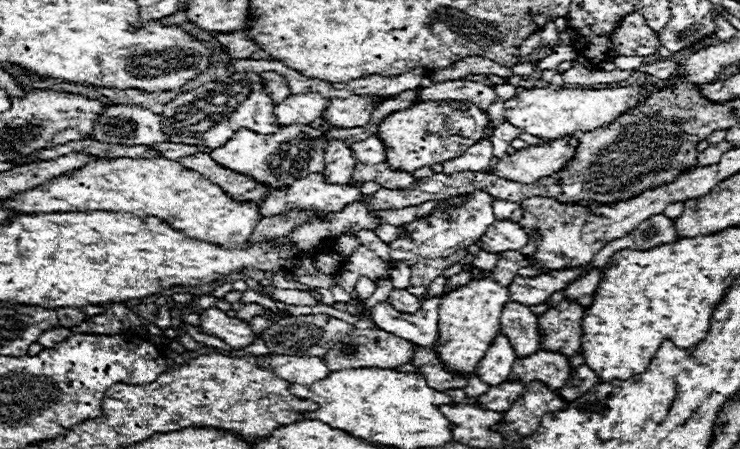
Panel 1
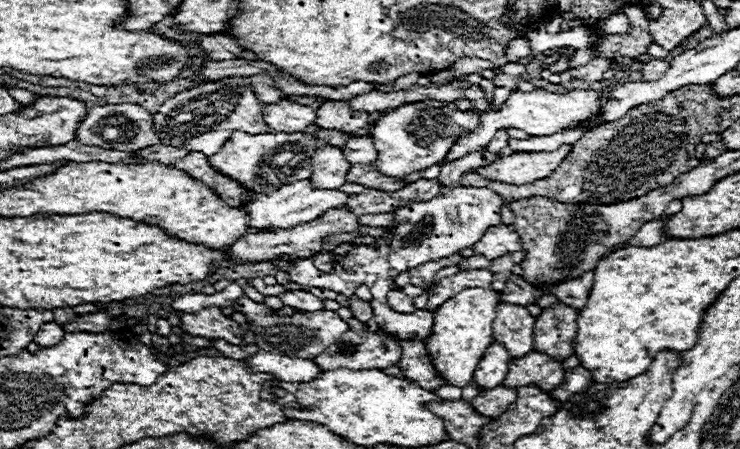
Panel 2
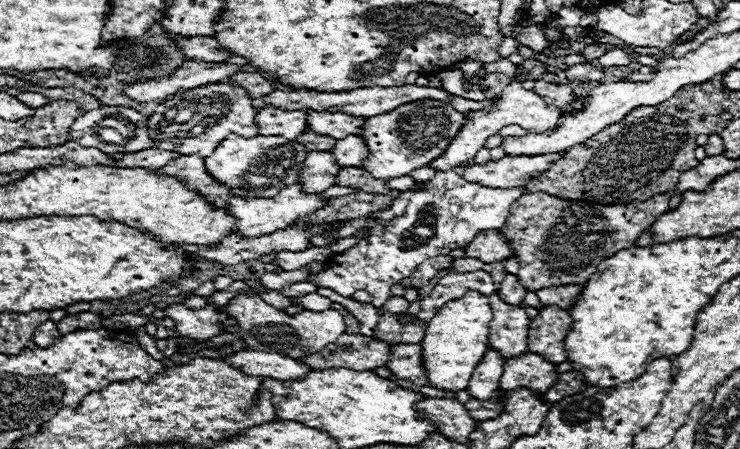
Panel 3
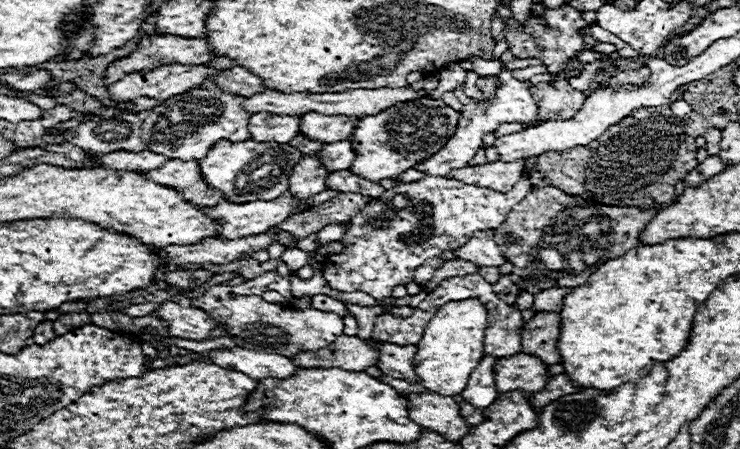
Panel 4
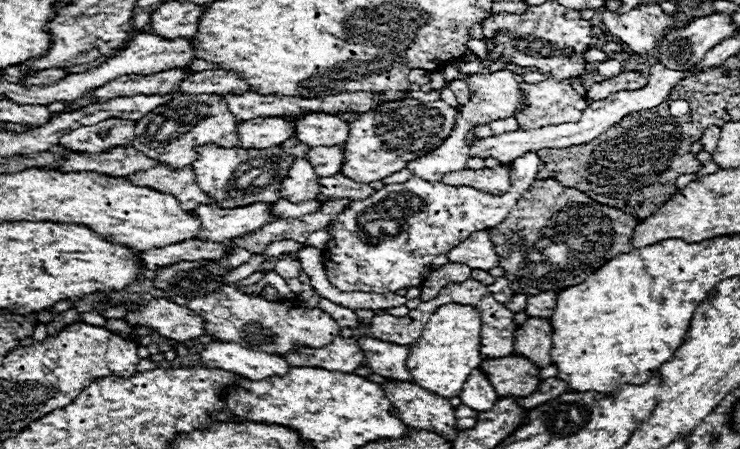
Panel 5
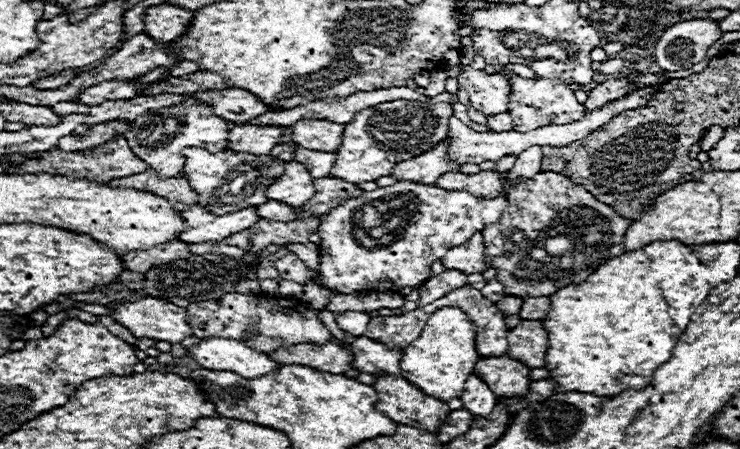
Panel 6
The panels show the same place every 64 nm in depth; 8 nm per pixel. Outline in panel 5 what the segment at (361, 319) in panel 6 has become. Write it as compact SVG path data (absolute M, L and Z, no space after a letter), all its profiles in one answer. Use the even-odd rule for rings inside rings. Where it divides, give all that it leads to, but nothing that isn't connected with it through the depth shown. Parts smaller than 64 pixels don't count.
M326 298L320 300L318 308L320 308L320 310L326 310L326 312L338 322L340 328L352 328L352 330L358 330L358 328L360 328L360 320L358 320L358 316L356 316L352 310L346 310L346 308L342 308L342 306L334 306L334 304L332 304L330 300L326 300Z

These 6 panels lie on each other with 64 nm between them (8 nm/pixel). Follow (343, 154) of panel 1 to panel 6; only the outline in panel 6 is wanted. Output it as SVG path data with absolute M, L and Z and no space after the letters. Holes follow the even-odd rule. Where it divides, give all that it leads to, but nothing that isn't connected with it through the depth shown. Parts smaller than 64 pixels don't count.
M288 162L284 174L278 176L266 190L268 200L276 200L288 206L302 206L314 194L314 184L308 170L298 162Z

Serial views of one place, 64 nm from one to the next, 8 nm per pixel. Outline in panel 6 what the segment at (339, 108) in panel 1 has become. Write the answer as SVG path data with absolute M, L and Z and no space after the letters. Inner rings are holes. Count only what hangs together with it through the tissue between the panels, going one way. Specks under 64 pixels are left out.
M302 120L292 126L292 142L308 150L334 152L342 142L342 132L344 126L338 126L334 122Z

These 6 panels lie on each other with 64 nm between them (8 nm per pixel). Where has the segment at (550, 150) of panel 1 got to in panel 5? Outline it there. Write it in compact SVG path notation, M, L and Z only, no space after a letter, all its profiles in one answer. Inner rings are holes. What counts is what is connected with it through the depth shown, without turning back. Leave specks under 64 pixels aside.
M504 166L482 168L482 170L458 170L458 172L444 174L440 180L448 186L472 186L472 188L488 192L488 194L510 190L508 168L504 168Z

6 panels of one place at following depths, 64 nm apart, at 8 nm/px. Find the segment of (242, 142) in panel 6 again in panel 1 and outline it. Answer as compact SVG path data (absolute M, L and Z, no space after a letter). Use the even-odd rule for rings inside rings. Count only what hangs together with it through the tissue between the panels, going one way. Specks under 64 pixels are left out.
M306 92L306 94L296 94L288 96L286 102L276 104L274 116L280 126L290 126L290 124L312 124L316 118L322 116L322 110L328 106L330 100L322 98L316 92Z

